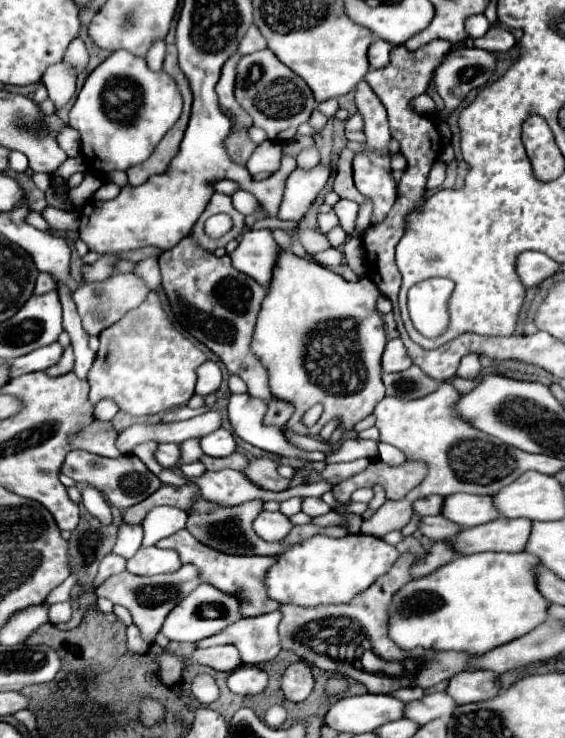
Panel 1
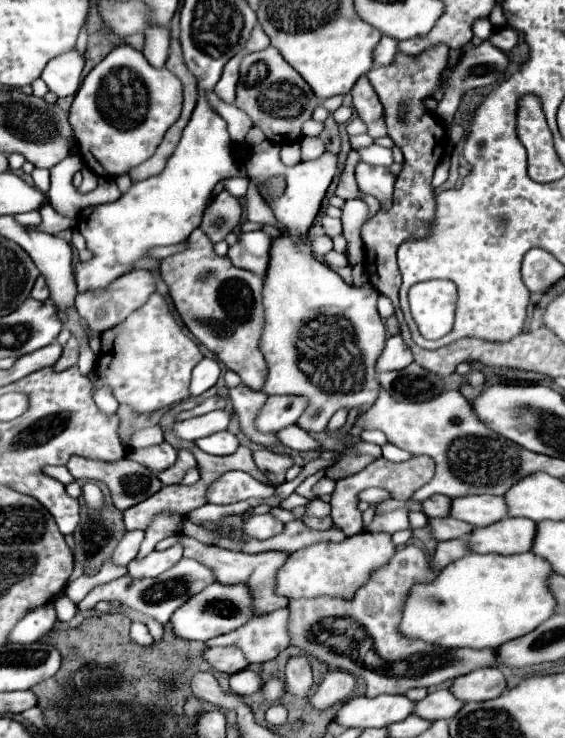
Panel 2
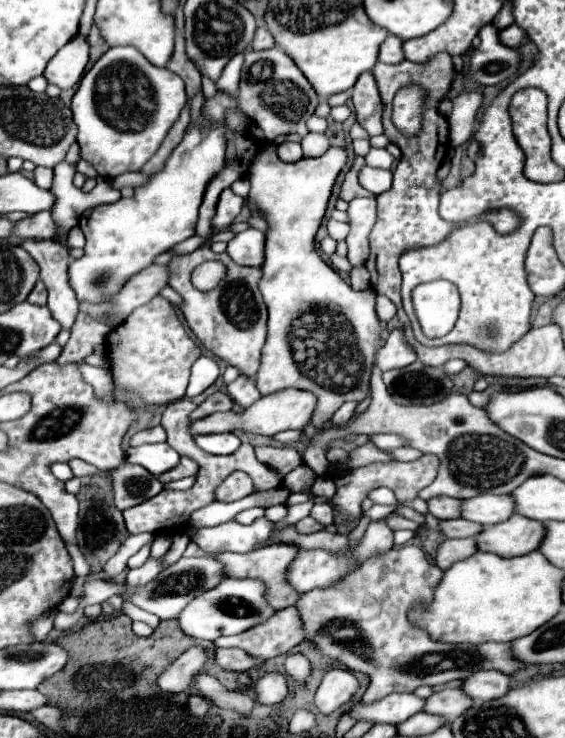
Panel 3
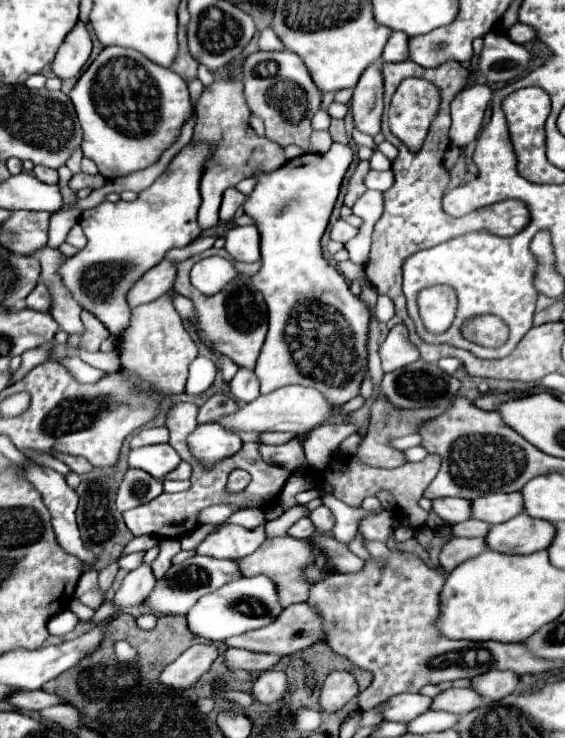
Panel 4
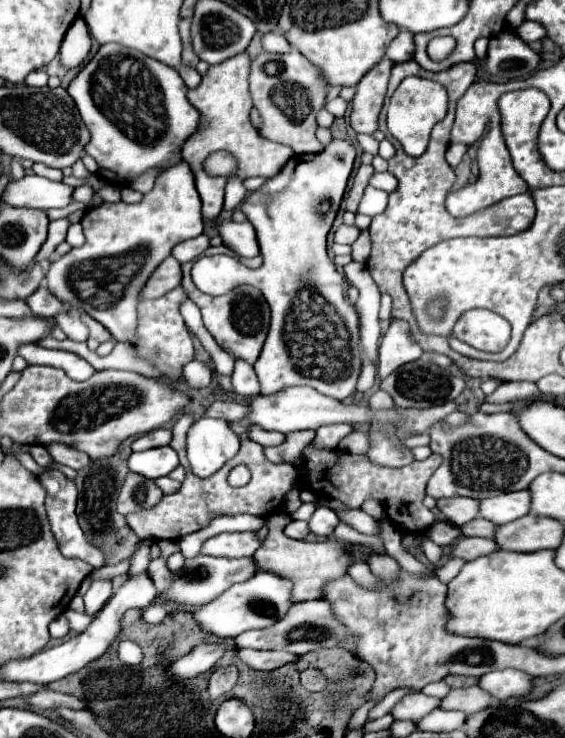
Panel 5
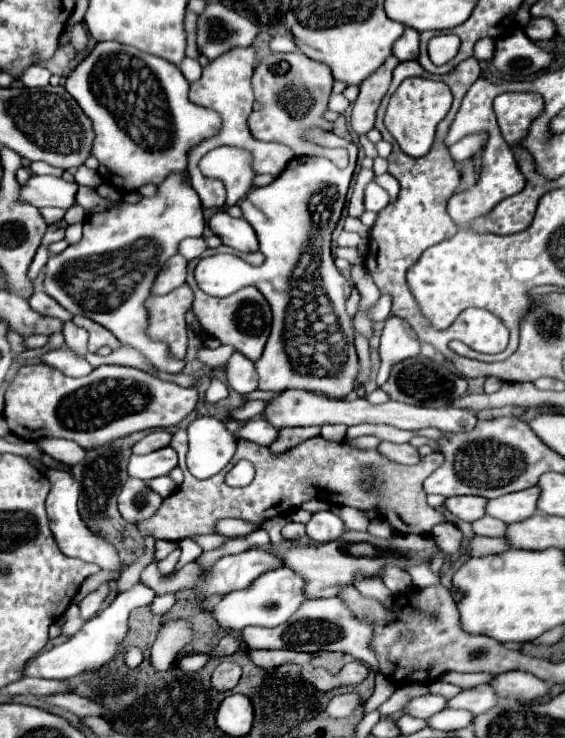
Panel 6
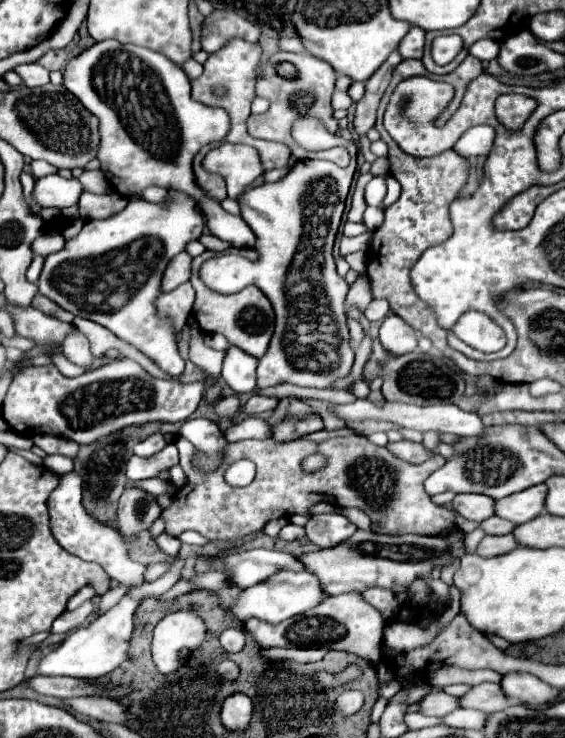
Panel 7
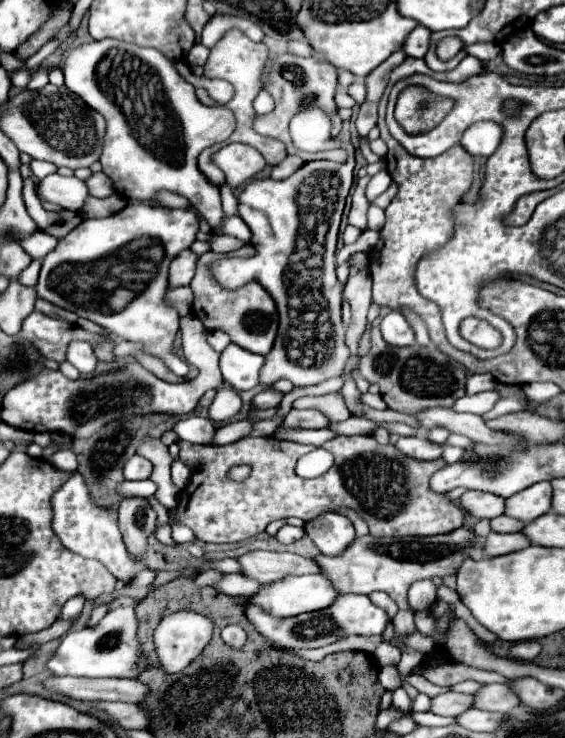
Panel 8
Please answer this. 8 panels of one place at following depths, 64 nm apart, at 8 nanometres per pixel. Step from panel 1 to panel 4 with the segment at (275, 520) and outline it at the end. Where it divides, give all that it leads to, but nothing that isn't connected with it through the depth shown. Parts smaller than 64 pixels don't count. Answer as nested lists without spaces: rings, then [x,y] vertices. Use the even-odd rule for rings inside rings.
[[[222,526],[210,534],[196,552],[218,559],[239,559],[255,552],[265,539],[264,526],[254,530],[246,530],[242,526]]]

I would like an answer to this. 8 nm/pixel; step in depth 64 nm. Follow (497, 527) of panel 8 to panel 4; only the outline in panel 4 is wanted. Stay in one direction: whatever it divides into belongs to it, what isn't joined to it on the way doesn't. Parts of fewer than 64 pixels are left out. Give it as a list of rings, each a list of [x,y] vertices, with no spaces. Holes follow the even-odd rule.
[[[466,520],[460,524],[452,524],[452,534],[454,536],[466,536],[466,538],[474,538],[474,536],[486,536],[490,530],[490,524],[482,522],[482,520]]]

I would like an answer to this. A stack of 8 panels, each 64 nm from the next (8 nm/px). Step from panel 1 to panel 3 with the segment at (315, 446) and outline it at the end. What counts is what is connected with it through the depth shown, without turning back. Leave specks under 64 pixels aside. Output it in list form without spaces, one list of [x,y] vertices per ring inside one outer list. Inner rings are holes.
[[[296,430],[278,432],[278,434],[274,436],[274,440],[276,440],[276,442],[282,442],[282,444],[286,444],[286,446],[290,446],[290,444],[296,444],[300,438],[302,438],[302,432],[296,432]]]

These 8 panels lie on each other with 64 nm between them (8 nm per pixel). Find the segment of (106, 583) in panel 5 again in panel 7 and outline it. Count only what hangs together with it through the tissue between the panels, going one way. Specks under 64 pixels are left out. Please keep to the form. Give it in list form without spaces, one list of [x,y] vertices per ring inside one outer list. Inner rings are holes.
[[[92,600],[84,602],[78,610],[74,612],[64,612],[62,616],[58,616],[58,620],[54,620],[52,628],[50,628],[50,634],[66,634],[70,632],[72,628],[78,628],[84,624],[84,620],[88,618],[88,614],[94,610],[94,604]]]

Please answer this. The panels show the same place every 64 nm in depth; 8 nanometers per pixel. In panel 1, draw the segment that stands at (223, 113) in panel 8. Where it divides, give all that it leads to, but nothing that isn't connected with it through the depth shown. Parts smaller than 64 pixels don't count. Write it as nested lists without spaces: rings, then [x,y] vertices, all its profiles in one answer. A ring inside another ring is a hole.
[[[128,50],[112,52],[84,82],[68,118],[68,126],[80,132],[80,150],[96,174],[128,170],[144,162],[174,126],[182,112],[182,96],[174,78],[152,72],[144,58]],[[248,230],[242,234],[238,248],[230,252],[230,258],[236,270],[250,274],[264,288],[268,288],[278,250],[280,248],[270,230]]]

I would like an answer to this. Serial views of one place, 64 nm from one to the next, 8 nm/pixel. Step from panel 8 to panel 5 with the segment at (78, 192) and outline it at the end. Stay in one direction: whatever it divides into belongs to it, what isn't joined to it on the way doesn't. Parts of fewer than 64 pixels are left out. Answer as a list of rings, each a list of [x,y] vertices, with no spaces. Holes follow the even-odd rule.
[[[28,174],[22,180],[12,180],[4,190],[2,200],[10,206],[24,208],[66,208],[72,202],[74,188],[64,182],[54,182],[36,174]]]

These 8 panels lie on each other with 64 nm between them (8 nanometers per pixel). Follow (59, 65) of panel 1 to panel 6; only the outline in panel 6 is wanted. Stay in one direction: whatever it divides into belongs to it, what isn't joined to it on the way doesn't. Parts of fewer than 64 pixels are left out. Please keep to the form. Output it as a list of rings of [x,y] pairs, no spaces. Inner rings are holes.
[[[76,24],[76,26],[72,28],[72,36],[70,36],[70,44],[74,46],[74,50],[76,50],[76,52],[80,52],[80,50],[84,50],[86,42],[88,42],[88,38],[86,38],[86,32],[84,32],[82,24]]]

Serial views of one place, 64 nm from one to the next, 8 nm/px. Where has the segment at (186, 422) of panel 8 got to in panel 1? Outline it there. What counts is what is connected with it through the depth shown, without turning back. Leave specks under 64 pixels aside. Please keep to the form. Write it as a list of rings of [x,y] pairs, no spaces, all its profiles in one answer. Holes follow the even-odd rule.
[[[220,428],[204,438],[200,438],[200,448],[204,454],[220,458],[220,456],[230,456],[236,450],[236,440],[234,434],[226,428]]]

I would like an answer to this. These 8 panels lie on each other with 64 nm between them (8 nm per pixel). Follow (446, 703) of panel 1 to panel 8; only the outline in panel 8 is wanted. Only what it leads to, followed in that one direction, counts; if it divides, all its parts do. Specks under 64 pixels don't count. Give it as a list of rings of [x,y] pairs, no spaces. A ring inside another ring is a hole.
[[[486,684],[474,696],[478,698],[478,702],[474,702],[474,708],[480,708],[480,710],[510,712],[510,710],[522,706],[520,698],[506,684]]]

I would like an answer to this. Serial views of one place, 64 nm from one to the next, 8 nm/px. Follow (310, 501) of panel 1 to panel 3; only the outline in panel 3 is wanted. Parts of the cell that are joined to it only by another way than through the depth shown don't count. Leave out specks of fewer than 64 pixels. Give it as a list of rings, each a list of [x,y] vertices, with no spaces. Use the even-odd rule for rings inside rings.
[[[324,502],[324,504],[314,504],[310,516],[312,516],[318,524],[322,524],[324,528],[330,528],[332,522],[334,522],[334,512],[332,512],[332,508],[330,508],[326,502]]]

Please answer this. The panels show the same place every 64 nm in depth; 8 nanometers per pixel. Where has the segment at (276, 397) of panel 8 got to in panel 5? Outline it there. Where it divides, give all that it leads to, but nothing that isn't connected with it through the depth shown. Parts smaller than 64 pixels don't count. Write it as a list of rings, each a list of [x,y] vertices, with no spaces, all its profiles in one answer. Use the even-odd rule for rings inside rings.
[[[212,402],[212,406],[206,410],[208,418],[222,418],[226,422],[234,422],[234,420],[242,420],[246,418],[250,412],[250,404],[238,404],[238,402]]]

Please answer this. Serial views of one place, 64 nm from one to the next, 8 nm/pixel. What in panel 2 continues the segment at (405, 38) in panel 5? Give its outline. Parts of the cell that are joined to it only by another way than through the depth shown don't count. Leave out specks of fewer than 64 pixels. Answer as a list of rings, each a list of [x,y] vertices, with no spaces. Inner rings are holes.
[[[384,36],[382,42],[374,50],[374,62],[376,64],[392,64],[396,54],[398,54],[398,42],[394,42],[394,38],[390,38],[390,36]]]

